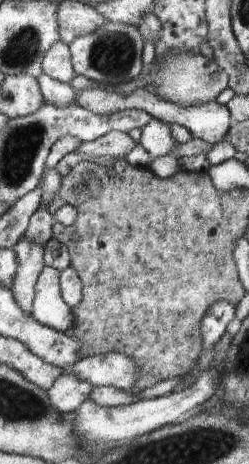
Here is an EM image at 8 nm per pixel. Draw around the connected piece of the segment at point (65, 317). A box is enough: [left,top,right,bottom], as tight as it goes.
[32,266,71,332]

